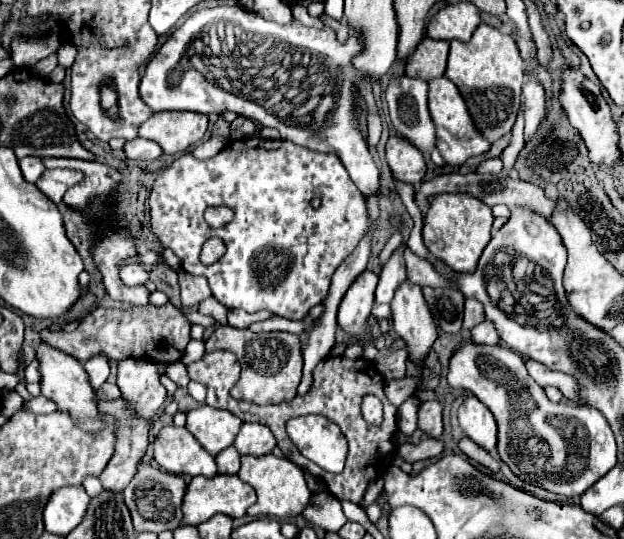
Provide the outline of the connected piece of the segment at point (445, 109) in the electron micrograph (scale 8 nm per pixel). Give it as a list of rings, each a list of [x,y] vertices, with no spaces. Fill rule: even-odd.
[[[437,77],[429,81],[429,113],[437,131],[437,149],[447,165],[457,167],[463,165],[469,157],[489,151],[491,143],[479,135],[479,131],[471,123],[471,115],[467,115],[467,105],[463,103],[463,97],[447,77]]]

